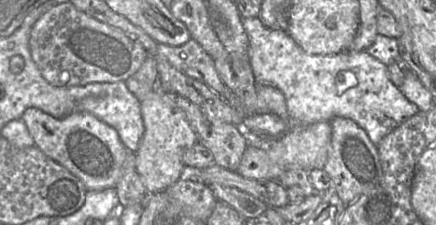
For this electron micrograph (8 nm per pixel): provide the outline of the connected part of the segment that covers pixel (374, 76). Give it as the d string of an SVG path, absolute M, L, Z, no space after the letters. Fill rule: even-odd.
M259 17L243 19L243 26L249 39L248 58L256 83L279 89L284 94L289 116L289 121L286 121L276 114L245 115L241 124L245 132L256 133L265 138L276 138L293 127L303 127L319 121L330 121L335 117L344 117L356 122L377 145L394 128L420 111L418 106L409 101L389 79L387 66L366 51L356 52L347 49L333 55L312 55L298 46L285 31L264 26ZM342 71L353 72L358 82L346 91L338 93L336 79Z

